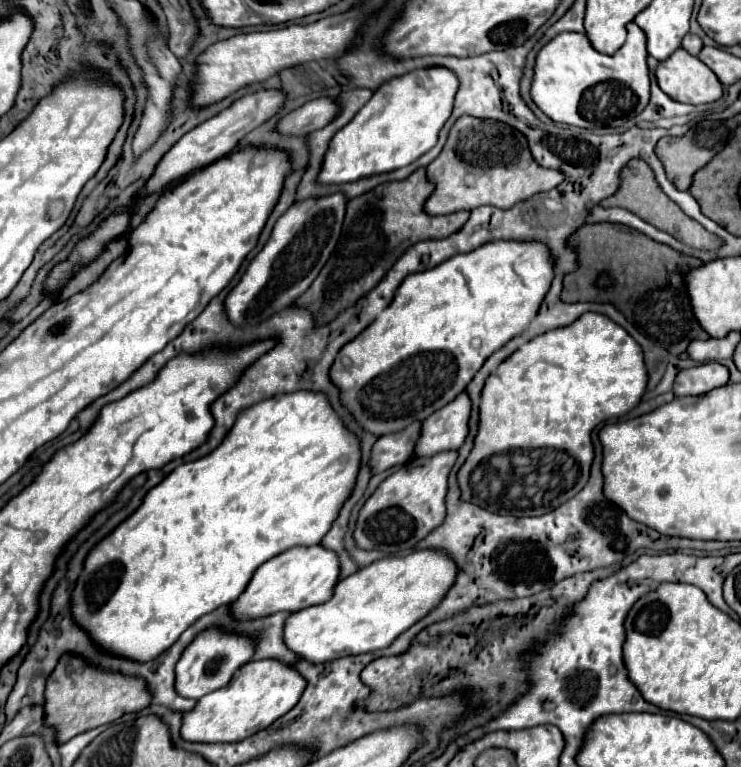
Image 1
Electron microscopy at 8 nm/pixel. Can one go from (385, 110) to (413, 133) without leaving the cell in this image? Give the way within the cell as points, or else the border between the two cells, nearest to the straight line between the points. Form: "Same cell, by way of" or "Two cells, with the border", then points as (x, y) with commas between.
Same cell, by way of (401, 119)

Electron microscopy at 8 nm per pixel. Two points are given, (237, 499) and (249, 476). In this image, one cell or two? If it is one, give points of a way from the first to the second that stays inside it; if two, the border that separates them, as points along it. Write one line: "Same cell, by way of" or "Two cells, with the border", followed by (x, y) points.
Same cell, by way of (254, 493)

